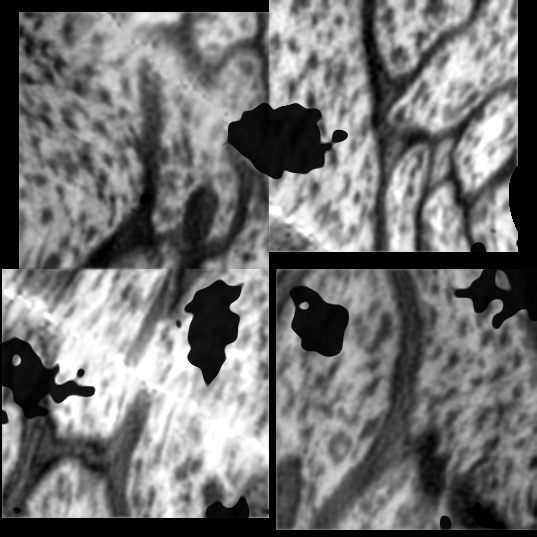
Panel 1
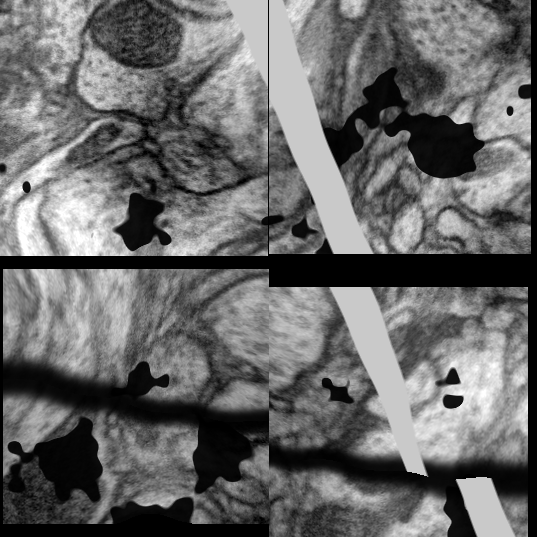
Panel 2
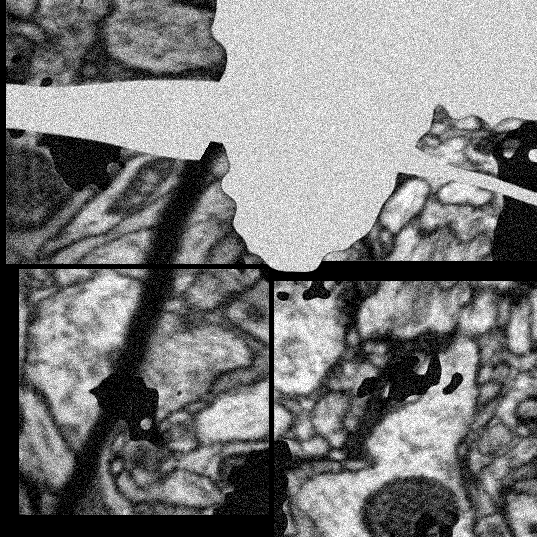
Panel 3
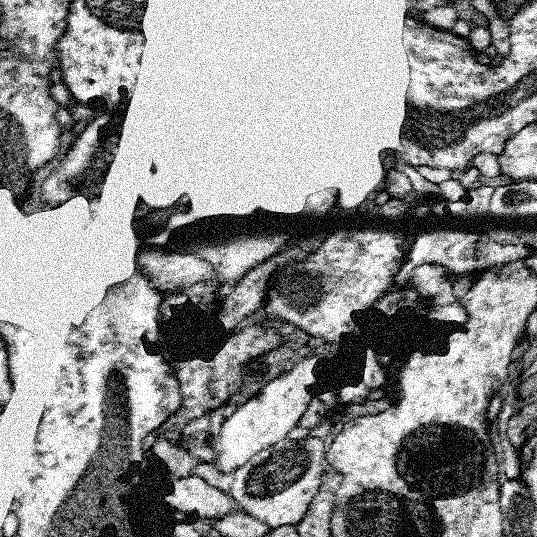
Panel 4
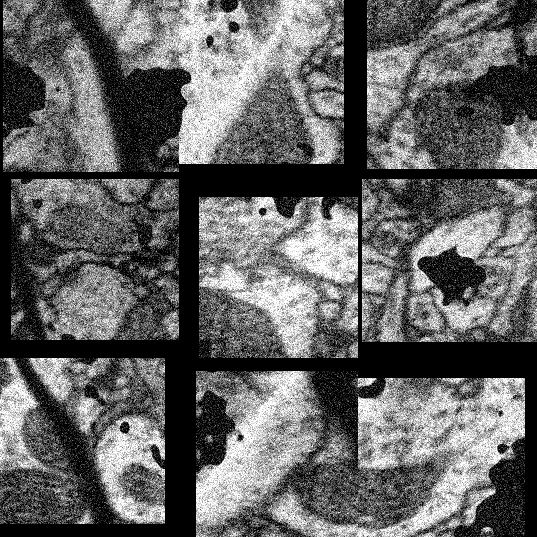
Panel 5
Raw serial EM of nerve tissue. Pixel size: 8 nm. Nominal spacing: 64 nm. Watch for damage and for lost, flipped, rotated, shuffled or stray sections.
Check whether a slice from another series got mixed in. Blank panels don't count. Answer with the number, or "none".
1

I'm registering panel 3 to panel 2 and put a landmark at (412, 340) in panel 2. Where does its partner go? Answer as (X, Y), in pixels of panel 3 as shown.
(392, 350)

